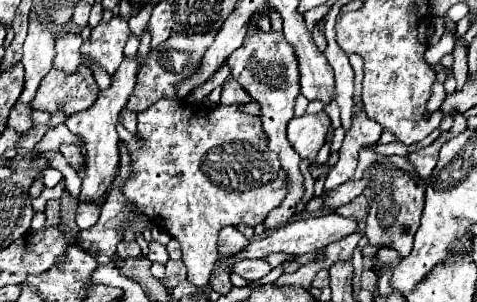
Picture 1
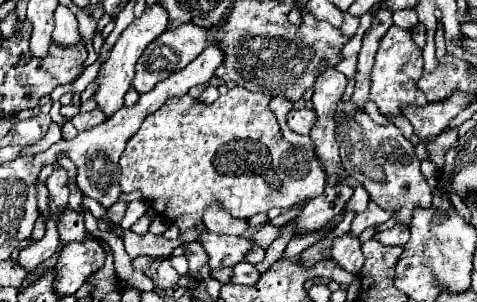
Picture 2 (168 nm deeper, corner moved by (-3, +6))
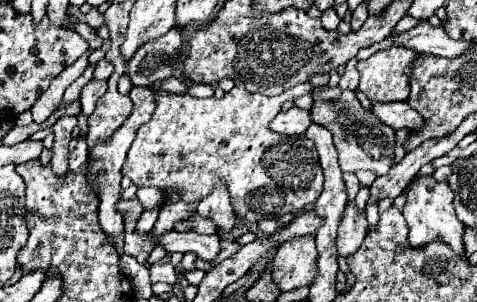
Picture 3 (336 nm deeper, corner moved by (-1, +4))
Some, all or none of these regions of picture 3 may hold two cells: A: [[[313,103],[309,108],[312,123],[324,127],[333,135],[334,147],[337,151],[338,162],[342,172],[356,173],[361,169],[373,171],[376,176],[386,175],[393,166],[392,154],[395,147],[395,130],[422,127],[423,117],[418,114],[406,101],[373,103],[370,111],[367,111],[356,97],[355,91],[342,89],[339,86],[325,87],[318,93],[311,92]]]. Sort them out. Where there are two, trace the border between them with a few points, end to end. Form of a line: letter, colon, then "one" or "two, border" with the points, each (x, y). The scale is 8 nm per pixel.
A: two, border (369, 111), (386, 125), (395, 129)

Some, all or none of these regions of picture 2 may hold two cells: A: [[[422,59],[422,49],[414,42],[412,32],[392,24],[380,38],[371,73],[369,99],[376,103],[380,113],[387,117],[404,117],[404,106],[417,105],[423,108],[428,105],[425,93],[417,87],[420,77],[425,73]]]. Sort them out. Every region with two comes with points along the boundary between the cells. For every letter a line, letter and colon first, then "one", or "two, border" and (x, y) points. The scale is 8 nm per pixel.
A: one

